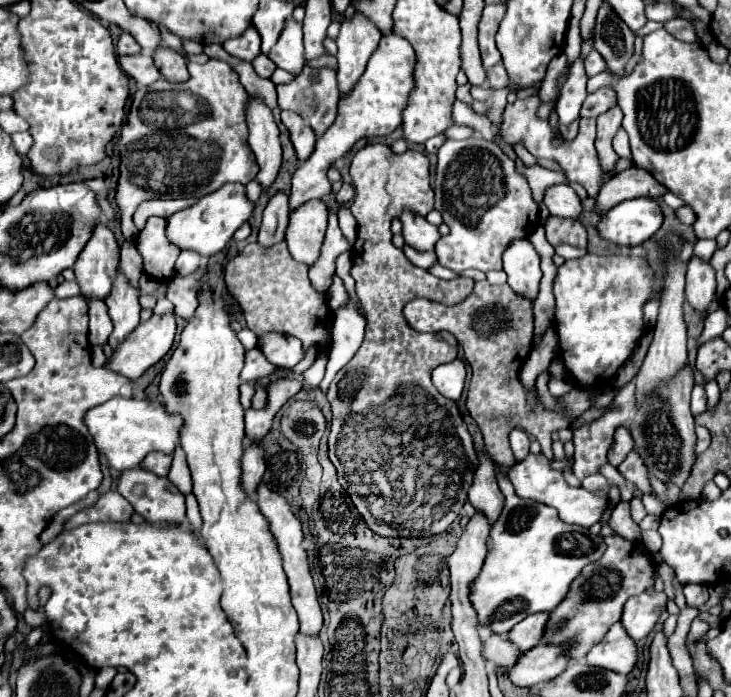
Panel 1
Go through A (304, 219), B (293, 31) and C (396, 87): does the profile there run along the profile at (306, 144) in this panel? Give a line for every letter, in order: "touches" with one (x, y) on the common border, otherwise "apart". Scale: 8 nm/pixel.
A: apart
B: apart
C: touches (312, 151)

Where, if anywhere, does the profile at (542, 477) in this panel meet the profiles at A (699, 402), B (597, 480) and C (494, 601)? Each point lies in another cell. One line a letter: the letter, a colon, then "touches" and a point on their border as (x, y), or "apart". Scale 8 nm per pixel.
A: apart
B: touches (593, 491)
C: touches (545, 505)

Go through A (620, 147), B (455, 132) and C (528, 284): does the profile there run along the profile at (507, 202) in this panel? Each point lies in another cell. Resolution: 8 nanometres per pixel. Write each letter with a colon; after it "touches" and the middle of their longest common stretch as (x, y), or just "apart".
A: apart
B: touches (460, 139)
C: touches (507, 247)

